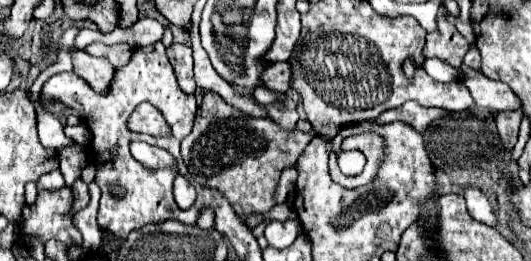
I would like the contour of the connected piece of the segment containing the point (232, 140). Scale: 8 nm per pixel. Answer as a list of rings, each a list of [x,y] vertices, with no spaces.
[[[208,92],[204,94],[202,106],[198,108],[194,130],[182,140],[182,158],[184,164],[188,166],[188,172],[196,182],[202,182],[204,186],[210,186],[226,196],[234,212],[238,214],[240,220],[246,220],[250,214],[266,214],[276,206],[276,186],[280,180],[280,172],[286,166],[292,166],[298,160],[298,154],[306,148],[306,144],[316,136],[318,132],[312,134],[302,134],[300,130],[286,132],[280,130],[270,118],[252,118],[242,114],[240,110],[228,106],[220,94]]]

